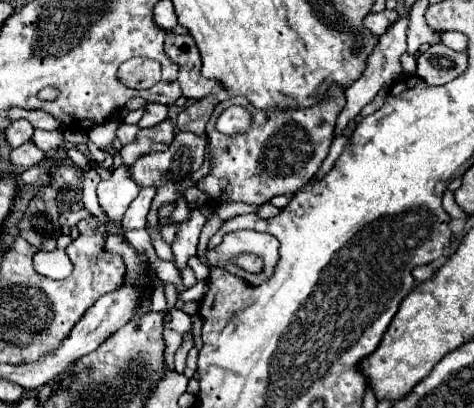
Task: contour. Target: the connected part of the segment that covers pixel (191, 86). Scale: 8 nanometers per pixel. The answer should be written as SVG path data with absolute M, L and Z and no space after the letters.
M168 32L166 40L164 40L164 50L166 50L168 58L172 58L172 62L176 62L176 66L180 68L178 82L180 82L182 94L188 100L200 100L218 86L214 80L202 78L202 74L200 74L202 58L200 58L196 44L192 42L192 38L188 34L178 36L178 34Z

